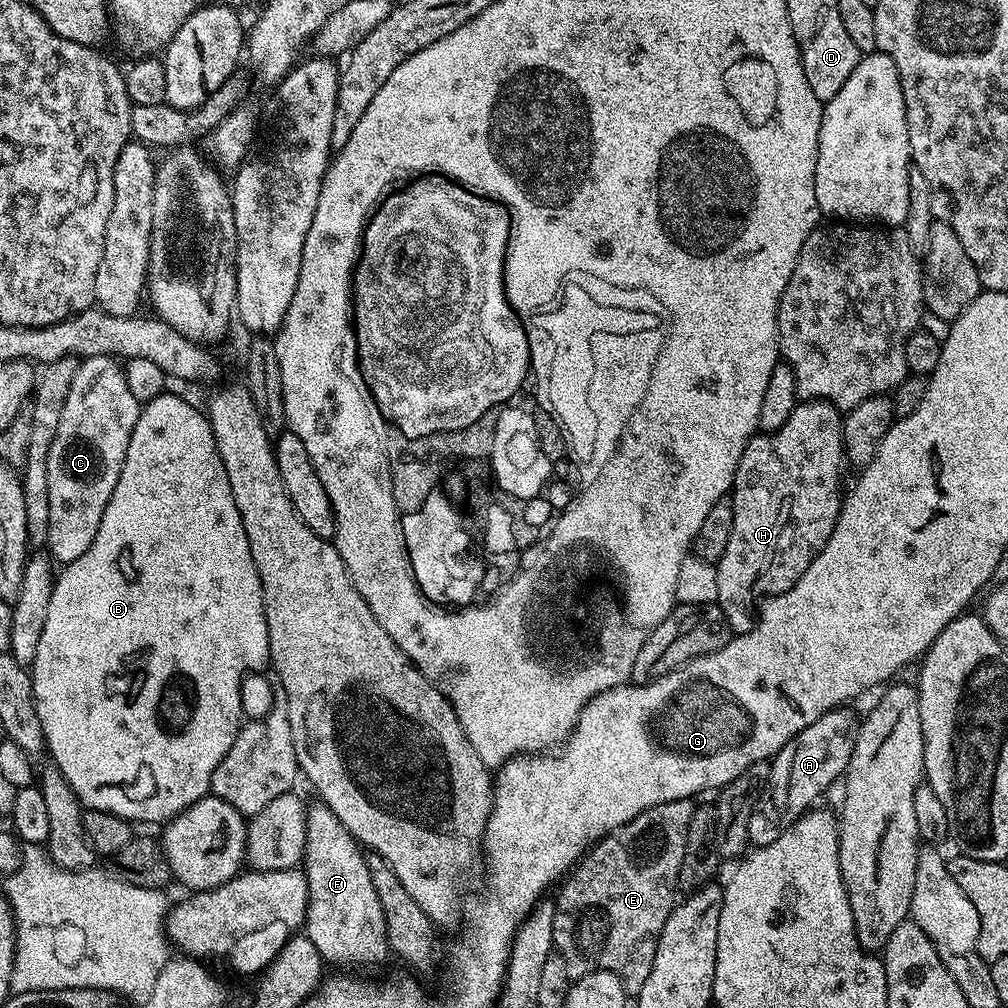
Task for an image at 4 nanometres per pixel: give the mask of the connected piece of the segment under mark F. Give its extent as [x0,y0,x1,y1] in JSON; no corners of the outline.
[302,802,390,964]

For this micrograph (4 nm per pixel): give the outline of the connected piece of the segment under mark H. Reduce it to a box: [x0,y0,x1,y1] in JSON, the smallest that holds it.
[715,400,846,634]

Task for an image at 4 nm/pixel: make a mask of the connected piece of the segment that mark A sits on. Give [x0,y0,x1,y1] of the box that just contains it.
[748,710,858,849]

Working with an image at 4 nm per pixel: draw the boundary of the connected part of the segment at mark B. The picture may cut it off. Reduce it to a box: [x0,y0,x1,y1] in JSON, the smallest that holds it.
[30,394,268,826]

